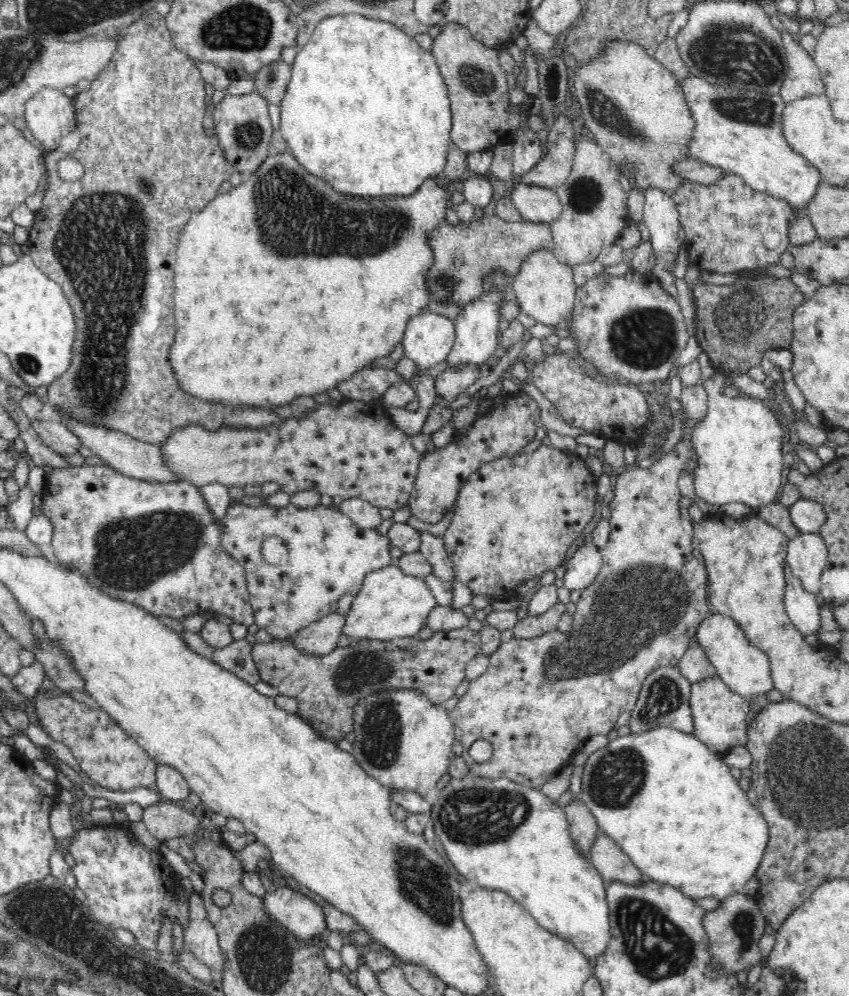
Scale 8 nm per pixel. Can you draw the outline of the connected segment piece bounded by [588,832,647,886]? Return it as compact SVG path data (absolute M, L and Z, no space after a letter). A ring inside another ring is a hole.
M601 832L597 834L588 857L606 881L617 880L630 886L647 882L629 856Z

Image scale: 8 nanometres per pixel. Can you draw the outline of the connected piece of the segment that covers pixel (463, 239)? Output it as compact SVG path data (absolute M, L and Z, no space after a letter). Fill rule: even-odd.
M481 217L482 226L486 228L486 234L474 232L472 222L470 224L448 224L440 221L436 228L425 233L425 242L429 244L429 250L433 252L433 264L426 270L425 286L430 288L431 300L442 301L447 304L460 302L466 305L478 296L482 296L484 286L472 286L478 284L484 276L498 270L508 276L514 276L520 265L528 255L534 251L543 249L553 250L553 236L549 224L530 223L526 220L520 222L504 222L504 217L490 220L488 217ZM472 260L476 262L472 266Z

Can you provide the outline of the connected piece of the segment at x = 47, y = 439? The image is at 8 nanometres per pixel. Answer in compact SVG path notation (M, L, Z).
M55 417L50 421L30 420L39 437L55 452L63 457L76 454L82 448L80 437L70 431L61 420Z

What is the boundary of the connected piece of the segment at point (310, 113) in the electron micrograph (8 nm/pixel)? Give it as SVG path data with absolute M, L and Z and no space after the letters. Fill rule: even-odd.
M358 14L334 15L320 20L302 50L296 54L285 96L280 102L280 134L286 140L299 167L308 170L316 179L324 180L336 192L352 198L406 198L418 190L427 179L433 179L445 170L451 140L452 114L449 112L448 91L444 77L433 56L419 46L414 37L400 31L393 24L369 19Z

